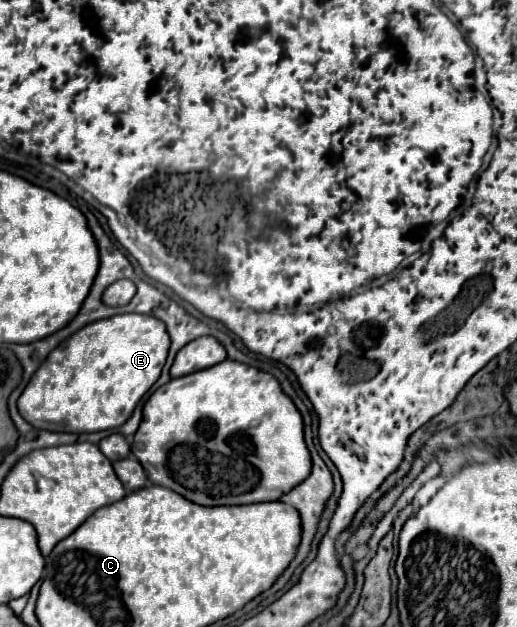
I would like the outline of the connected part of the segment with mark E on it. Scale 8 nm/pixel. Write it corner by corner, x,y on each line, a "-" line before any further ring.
128,313
88,323
36,369
18,397
18,411
32,427
46,431
92,433
120,427
160,377
168,347
168,333
156,317

